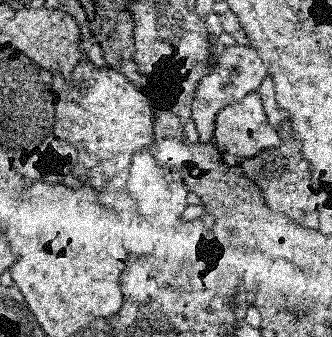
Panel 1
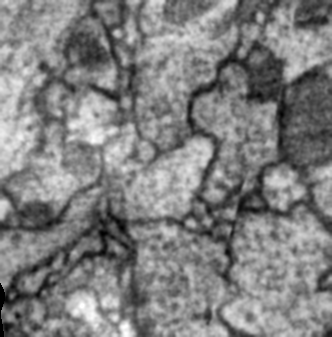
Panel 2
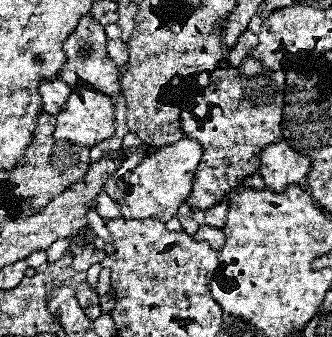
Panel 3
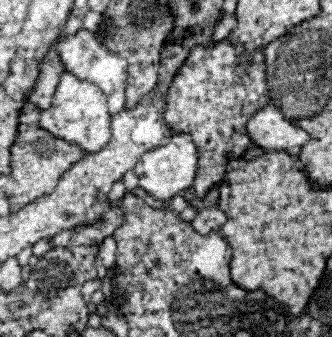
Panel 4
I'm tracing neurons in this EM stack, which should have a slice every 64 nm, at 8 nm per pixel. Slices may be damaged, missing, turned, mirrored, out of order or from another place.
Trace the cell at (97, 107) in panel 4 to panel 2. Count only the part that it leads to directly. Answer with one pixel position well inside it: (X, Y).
(90, 117)

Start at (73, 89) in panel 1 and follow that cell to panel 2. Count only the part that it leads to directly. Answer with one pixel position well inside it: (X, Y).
(248, 107)

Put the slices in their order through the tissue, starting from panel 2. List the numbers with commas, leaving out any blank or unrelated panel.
2, 3, 1, 4

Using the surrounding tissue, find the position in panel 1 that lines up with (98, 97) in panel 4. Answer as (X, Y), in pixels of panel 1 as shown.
(222, 119)

